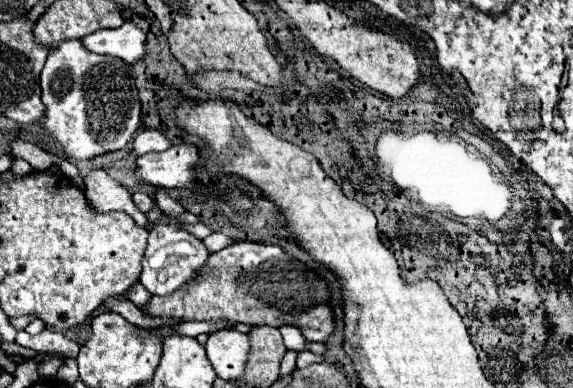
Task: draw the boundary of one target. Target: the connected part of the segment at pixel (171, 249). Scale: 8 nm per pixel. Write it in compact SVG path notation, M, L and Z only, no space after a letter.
M156 223L150 229L148 245L142 257L140 283L152 295L168 295L170 291L176 291L182 283L186 283L204 265L206 259L208 259L208 251L200 239L182 231L174 223Z

